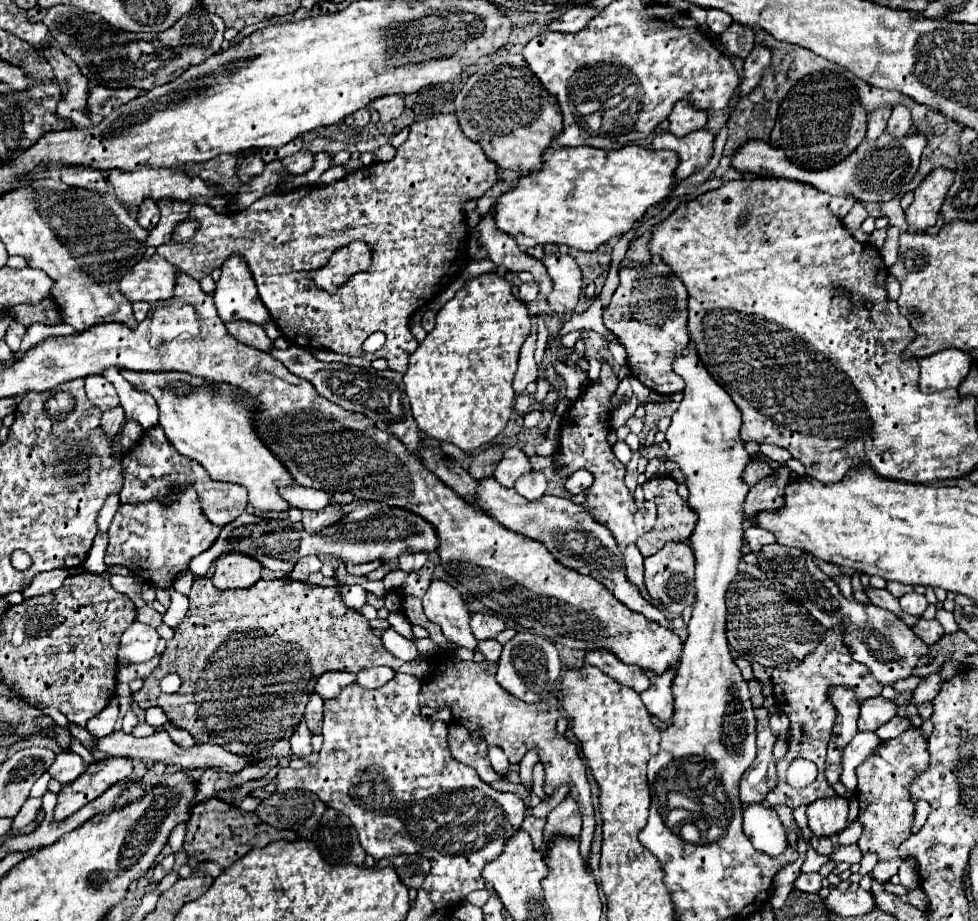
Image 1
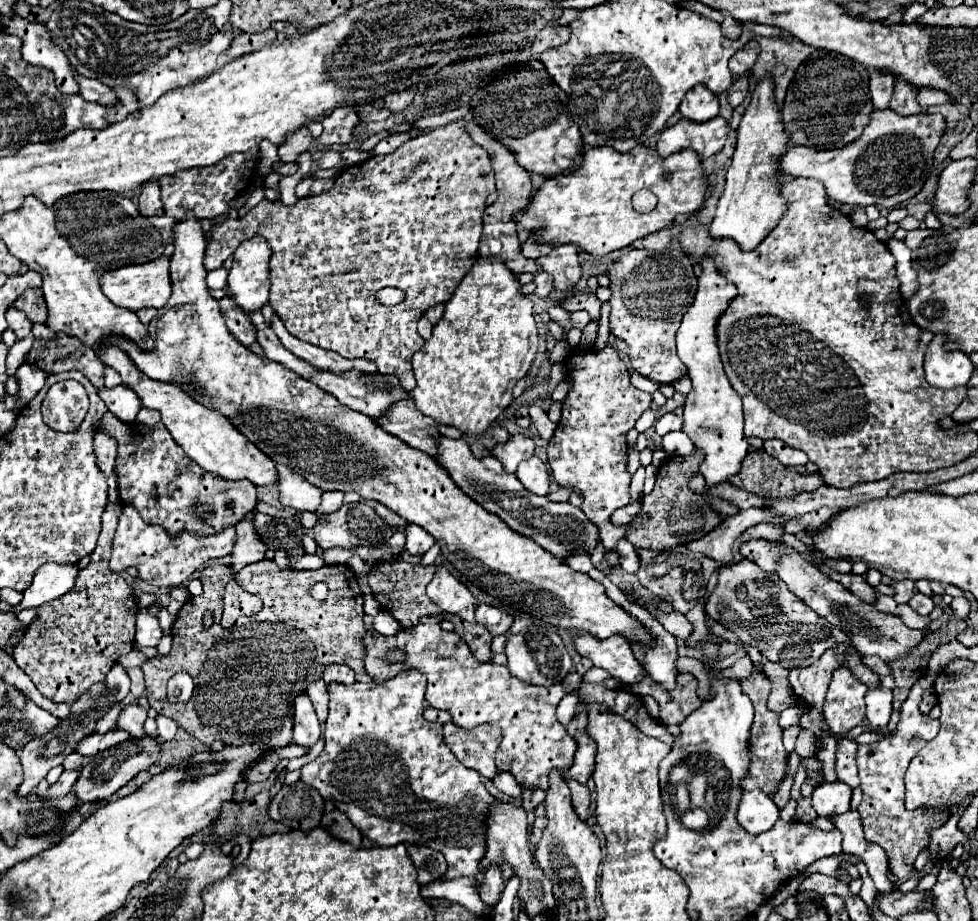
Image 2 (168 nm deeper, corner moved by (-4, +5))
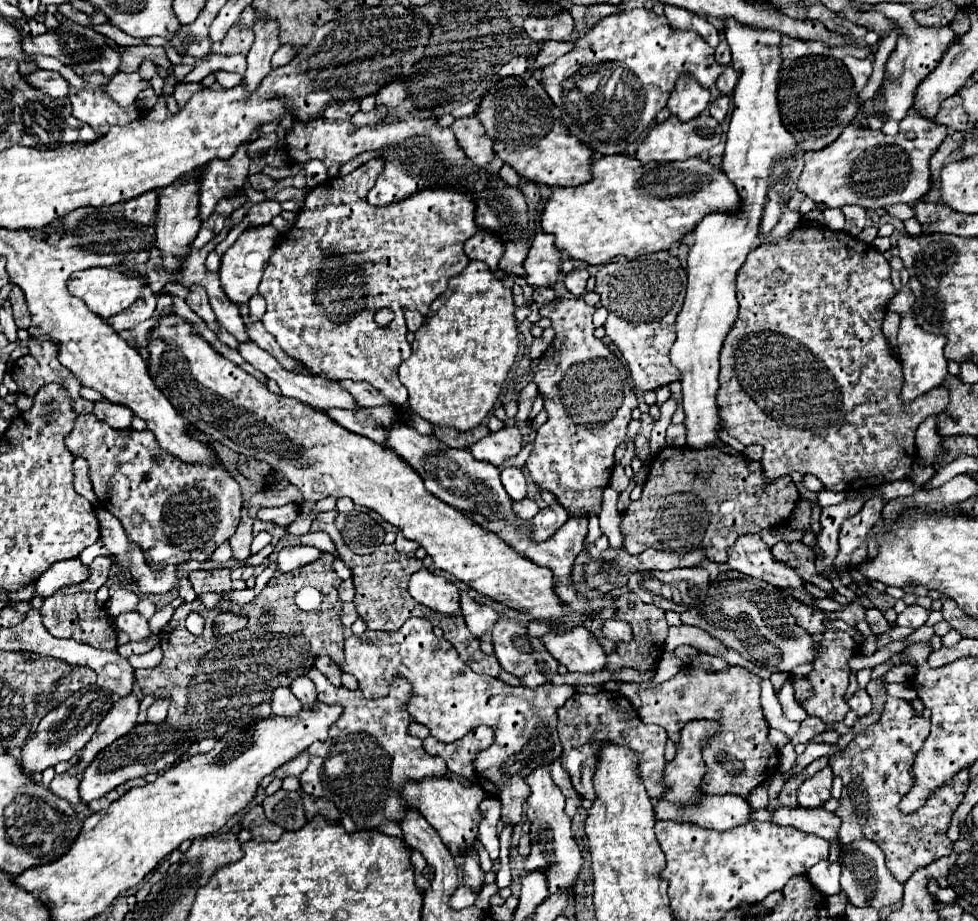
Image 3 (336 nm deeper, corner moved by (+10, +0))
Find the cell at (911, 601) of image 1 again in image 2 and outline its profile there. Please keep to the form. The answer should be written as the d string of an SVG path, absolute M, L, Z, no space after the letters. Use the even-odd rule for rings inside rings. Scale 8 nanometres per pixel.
M919 592L909 600L909 606L911 606L917 614L923 614L923 616L927 616L927 614L935 608L931 596L925 596L925 594L919 594Z

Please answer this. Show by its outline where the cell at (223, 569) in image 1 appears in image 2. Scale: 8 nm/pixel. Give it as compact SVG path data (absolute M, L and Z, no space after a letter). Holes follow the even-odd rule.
M247 516L235 528L237 528L237 542L235 542L235 550L231 554L231 558L233 558L231 568L235 572L239 572L243 566L263 560L265 552L267 552L267 546L261 542L261 538L259 538L259 534L255 530L253 518Z

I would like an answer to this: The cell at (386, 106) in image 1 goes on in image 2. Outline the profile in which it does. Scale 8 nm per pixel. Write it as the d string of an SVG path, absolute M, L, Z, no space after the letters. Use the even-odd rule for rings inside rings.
M411 86L403 92L393 92L393 94L385 96L385 108L389 108L391 112L399 112L413 102L413 96L415 96L415 86Z

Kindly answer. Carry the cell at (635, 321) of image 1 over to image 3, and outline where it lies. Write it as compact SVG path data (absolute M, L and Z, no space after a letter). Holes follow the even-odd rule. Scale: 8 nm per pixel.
M667 251L643 257L647 259L619 259L601 267L595 275L595 291L601 297L601 305L609 311L603 325L607 339L627 363L635 387L653 391L681 379L681 373L669 361L669 349L675 341L675 319L683 305L687 275L677 257Z

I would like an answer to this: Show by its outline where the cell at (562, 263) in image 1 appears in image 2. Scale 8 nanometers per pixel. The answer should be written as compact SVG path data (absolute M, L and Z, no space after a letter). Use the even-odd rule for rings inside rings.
M555 246L547 256L537 258L535 262L555 278L555 290L567 292L581 278L581 266L577 260L577 246Z

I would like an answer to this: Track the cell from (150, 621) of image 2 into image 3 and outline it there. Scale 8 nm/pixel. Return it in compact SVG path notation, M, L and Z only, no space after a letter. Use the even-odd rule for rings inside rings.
M121 613L119 617L115 617L115 621L117 621L117 629L125 631L131 641L147 641L153 637L147 621L139 617L139 613Z

